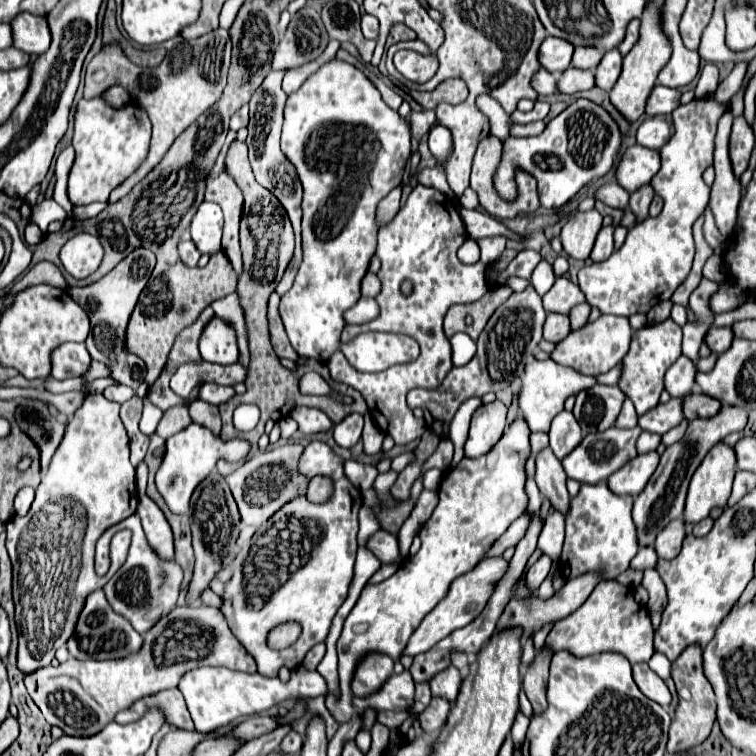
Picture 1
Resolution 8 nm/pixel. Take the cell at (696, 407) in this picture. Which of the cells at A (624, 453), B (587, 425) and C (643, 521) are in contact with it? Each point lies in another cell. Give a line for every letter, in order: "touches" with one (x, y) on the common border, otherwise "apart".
A: apart
B: apart
C: touches (708, 417)

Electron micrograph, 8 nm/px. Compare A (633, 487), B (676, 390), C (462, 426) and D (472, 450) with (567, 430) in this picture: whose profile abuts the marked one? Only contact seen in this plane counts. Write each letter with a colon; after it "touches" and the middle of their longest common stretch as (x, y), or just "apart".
A: apart
B: apart
C: apart
D: apart

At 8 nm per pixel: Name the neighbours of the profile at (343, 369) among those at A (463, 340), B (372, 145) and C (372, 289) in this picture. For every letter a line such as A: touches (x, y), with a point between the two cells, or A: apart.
A: touches (451, 352)
B: touches (377, 239)
C: touches (380, 284)

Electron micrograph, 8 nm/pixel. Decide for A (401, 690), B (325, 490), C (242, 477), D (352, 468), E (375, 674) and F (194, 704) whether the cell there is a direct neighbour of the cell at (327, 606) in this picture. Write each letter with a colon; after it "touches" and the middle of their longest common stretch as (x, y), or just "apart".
A: apart
B: touches (332, 493)
C: touches (299, 463)
D: touches (346, 476)
E: apart
F: touches (266, 676)

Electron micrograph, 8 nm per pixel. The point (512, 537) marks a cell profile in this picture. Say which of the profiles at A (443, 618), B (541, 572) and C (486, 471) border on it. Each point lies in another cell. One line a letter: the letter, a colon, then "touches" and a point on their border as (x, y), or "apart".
A: touches (493, 556)
B: apart
C: touches (504, 533)

